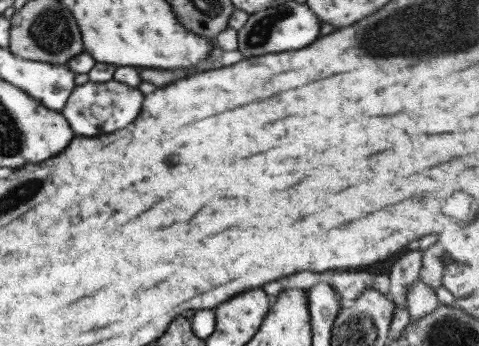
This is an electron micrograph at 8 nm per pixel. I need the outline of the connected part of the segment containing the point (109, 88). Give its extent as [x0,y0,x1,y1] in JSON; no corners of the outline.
[61,81,144,137]

